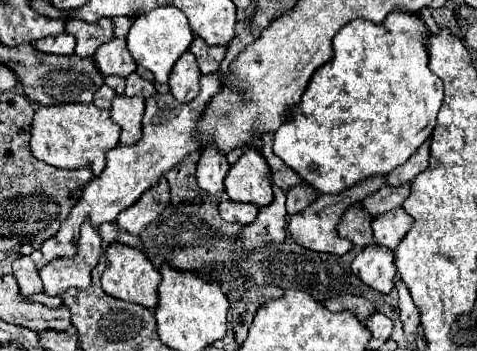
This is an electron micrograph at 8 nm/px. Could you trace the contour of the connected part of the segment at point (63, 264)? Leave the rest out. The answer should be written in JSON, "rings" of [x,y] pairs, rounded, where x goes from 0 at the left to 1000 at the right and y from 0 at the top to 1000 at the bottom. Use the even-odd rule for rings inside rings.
{"rings":[[[170,641],[170,675],[161,692],[161,721],[153,732],[119,732],[103,755],[82,766],[90,818],[99,840],[128,840],[145,818],[178,823],[191,812],[191,772],[216,726],[212,670],[195,641]]]}

